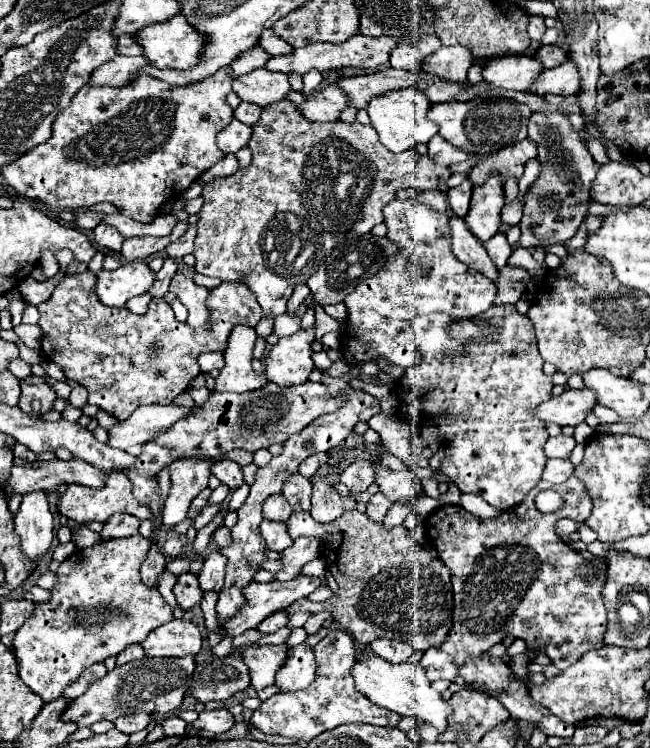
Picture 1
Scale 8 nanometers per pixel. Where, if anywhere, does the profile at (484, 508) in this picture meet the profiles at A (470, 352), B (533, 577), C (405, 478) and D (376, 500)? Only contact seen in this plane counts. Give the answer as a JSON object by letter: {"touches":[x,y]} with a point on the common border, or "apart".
{"A":{"touches":[483,500]},"B":{"touches":[476,515]},"C":"apart","D":"apart"}

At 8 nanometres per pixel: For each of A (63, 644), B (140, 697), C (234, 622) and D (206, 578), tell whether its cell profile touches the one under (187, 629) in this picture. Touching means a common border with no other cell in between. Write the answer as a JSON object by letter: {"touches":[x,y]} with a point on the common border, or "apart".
{"A":{"touches":[156,628]},"B":{"touches":[169,657]},"C":"apart","D":"apart"}

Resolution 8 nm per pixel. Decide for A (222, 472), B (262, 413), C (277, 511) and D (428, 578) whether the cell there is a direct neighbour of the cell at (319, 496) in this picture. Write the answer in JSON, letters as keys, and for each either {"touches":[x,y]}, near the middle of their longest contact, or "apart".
{"A":"apart","B":"apart","C":"apart","D":{"touches":[328,522]}}

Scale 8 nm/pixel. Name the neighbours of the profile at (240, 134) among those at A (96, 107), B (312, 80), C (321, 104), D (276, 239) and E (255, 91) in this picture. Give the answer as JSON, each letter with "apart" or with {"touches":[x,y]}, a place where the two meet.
{"A":{"touches":[216,136]},"B":"apart","C":"apart","D":{"touches":[250,136]},"E":"apart"}

